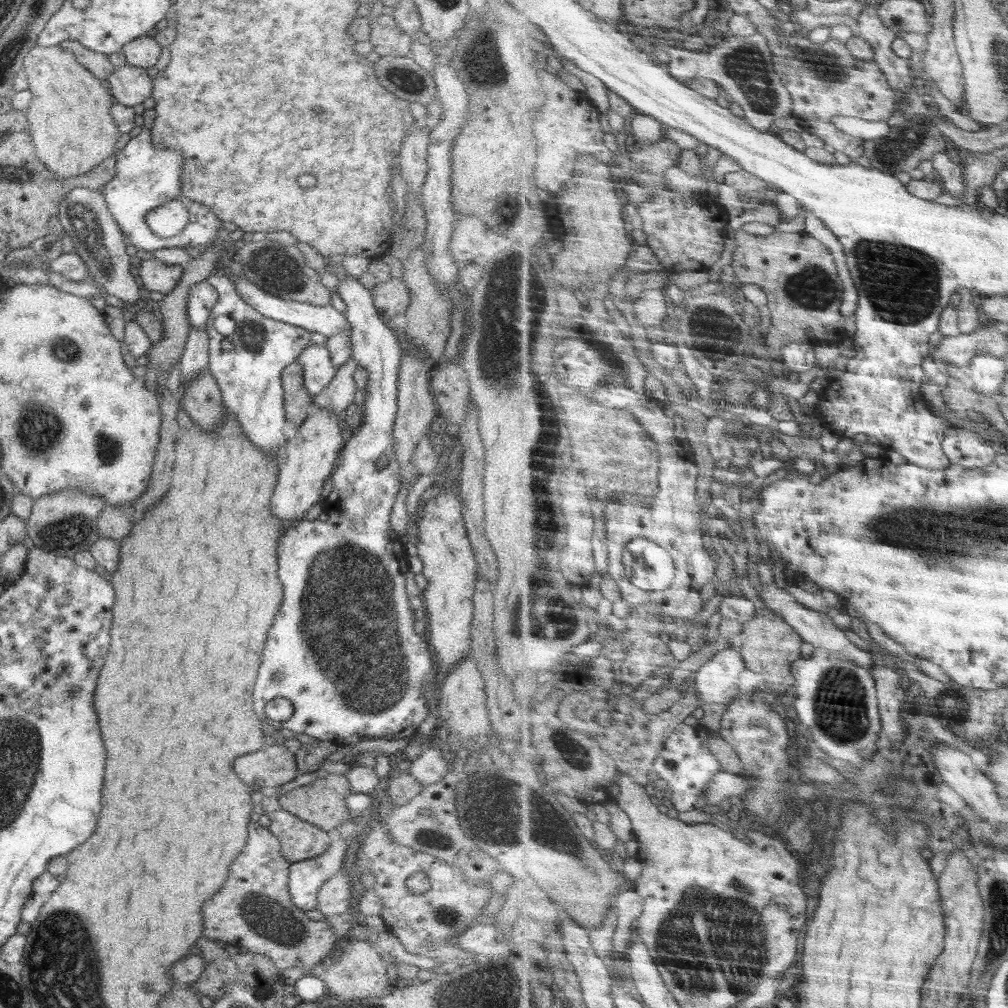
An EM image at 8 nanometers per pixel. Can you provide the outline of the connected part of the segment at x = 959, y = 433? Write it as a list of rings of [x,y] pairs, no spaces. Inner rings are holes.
[[[951,426],[946,430],[942,448],[950,462],[971,469],[991,465],[999,455],[999,452],[986,443],[985,437],[977,431],[972,432],[957,426]]]

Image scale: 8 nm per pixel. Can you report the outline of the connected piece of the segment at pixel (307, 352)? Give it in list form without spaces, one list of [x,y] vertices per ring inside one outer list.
[[[308,345],[295,362],[302,365],[304,386],[313,397],[323,392],[337,371],[325,346]]]

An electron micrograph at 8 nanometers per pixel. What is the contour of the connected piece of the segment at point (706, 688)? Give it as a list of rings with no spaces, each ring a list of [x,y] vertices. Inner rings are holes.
[[[733,647],[722,649],[693,677],[703,703],[729,705],[741,694],[738,684],[742,672],[747,668],[741,650]]]

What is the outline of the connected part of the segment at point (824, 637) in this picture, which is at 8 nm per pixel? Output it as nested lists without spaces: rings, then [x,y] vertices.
[[[772,583],[771,585],[762,584],[762,592],[765,605],[769,609],[773,609],[776,614],[780,614],[806,642],[814,644],[817,648],[829,650],[831,653],[845,654],[846,658],[852,658],[858,666],[862,666],[862,668],[870,670],[870,672],[874,674],[874,666],[876,666],[877,659],[877,656],[874,655],[874,650],[866,651],[858,648],[858,646],[848,638],[848,634],[846,634],[844,630],[841,630],[836,619],[833,619],[833,614],[822,613],[801,604],[792,594],[788,594],[788,590],[780,588],[776,583]]]

